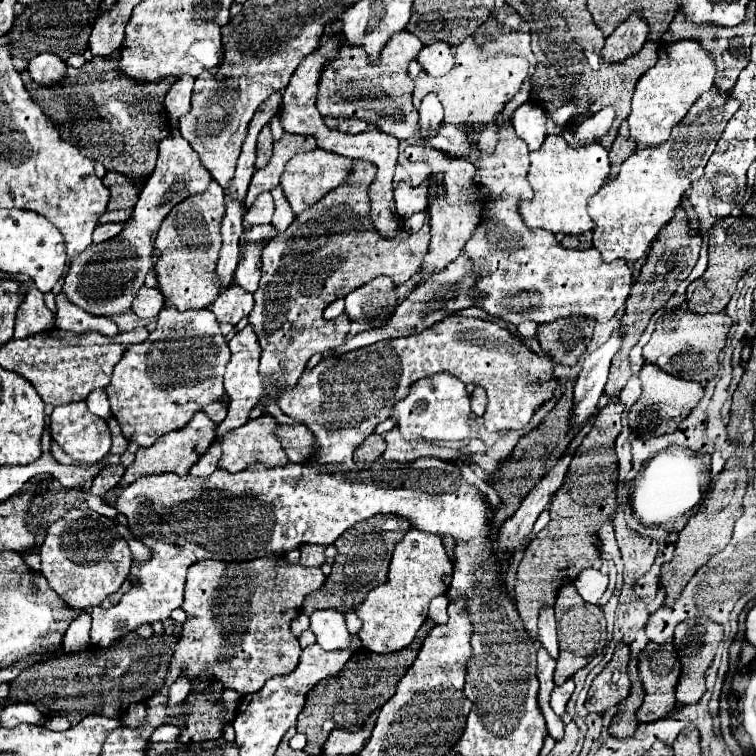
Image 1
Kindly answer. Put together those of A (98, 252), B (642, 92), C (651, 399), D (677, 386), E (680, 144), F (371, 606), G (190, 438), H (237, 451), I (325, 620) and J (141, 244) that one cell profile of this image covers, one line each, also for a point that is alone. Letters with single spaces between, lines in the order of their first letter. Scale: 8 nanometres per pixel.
A J
B
C D
E
F
G
H
I

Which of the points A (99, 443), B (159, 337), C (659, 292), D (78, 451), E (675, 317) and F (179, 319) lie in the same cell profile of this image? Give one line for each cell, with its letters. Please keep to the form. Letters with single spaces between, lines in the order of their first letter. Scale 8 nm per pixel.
A D
B F
C
E

